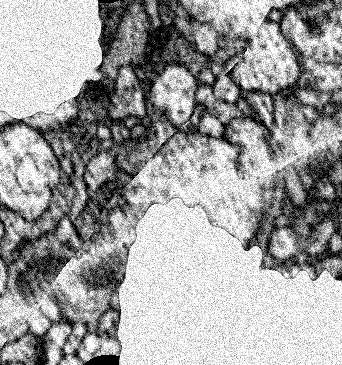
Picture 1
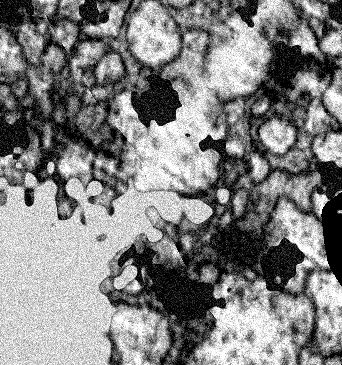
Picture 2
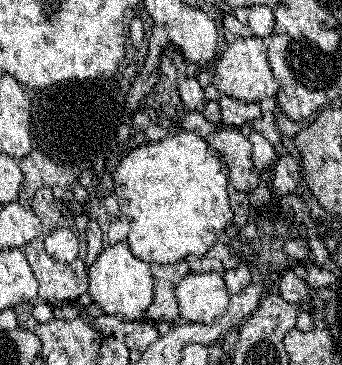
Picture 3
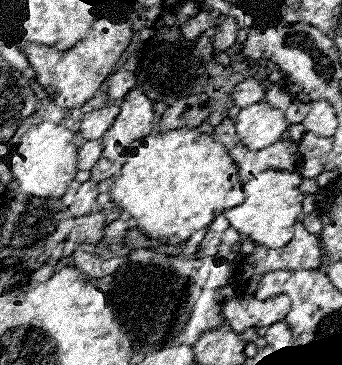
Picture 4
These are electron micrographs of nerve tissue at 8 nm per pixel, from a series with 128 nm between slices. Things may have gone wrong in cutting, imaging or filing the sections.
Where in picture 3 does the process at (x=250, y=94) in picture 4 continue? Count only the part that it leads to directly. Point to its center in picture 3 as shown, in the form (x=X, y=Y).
(x=236, y=280)

